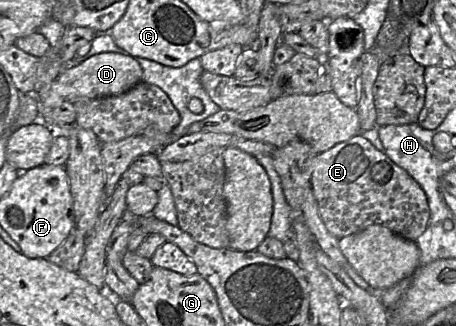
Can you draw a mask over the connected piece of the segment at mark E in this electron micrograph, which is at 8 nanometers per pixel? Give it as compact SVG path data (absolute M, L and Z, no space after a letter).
M362 134L318 153L310 182L327 230L339 239L380 224L416 241L429 224L431 214L423 188Z

